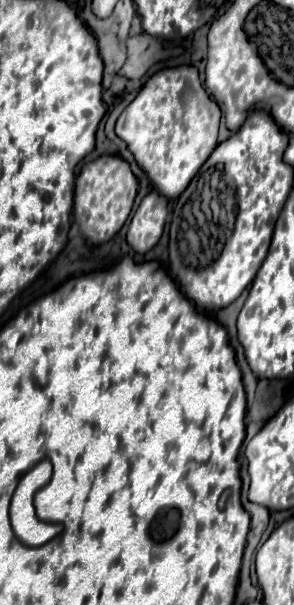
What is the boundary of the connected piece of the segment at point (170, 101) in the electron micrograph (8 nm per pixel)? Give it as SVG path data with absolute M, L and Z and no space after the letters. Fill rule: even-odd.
M196 67L164 69L148 79L138 97L122 111L116 135L132 151L152 187L168 199L178 199L218 145L222 111L206 95Z

